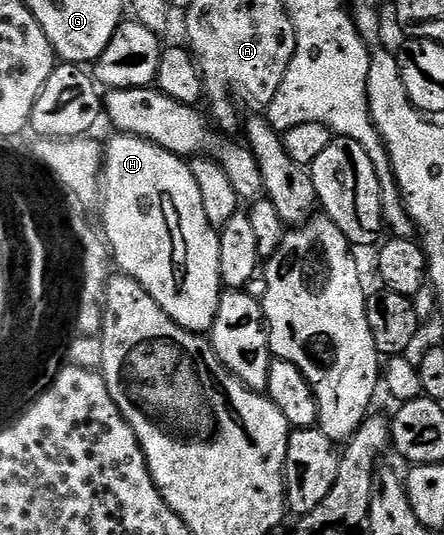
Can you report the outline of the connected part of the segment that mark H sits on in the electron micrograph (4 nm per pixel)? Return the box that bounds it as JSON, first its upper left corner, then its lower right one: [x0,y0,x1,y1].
[100,134,224,334]

